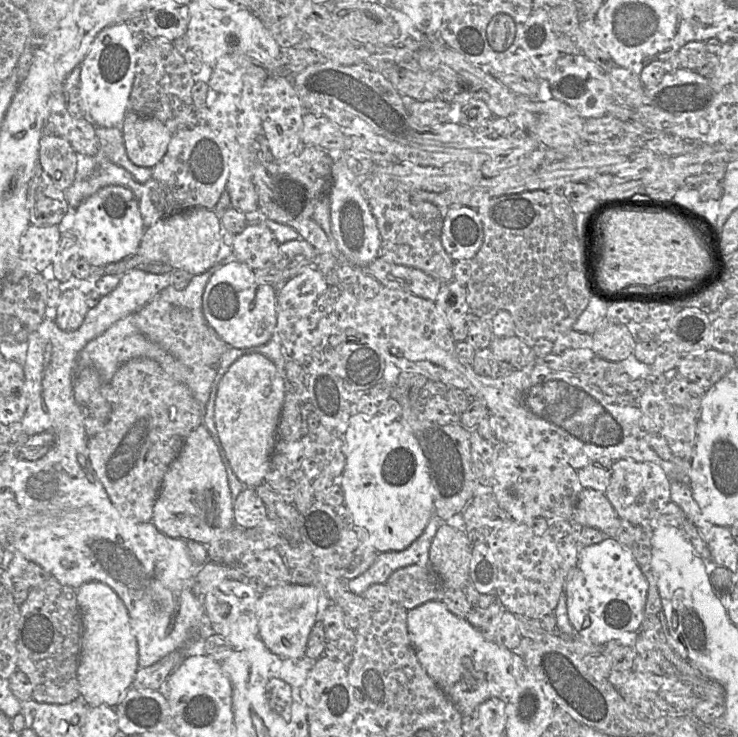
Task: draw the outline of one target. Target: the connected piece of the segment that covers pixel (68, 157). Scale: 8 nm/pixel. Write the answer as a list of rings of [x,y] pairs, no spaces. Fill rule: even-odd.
[[[46,135],[46,136],[42,136],[42,138],[40,139],[38,164],[50,176],[55,186],[57,186],[62,191],[68,189],[76,180],[79,156],[84,156],[84,155],[78,155],[77,152],[74,150],[74,148],[70,145],[70,143],[64,138],[58,136]]]

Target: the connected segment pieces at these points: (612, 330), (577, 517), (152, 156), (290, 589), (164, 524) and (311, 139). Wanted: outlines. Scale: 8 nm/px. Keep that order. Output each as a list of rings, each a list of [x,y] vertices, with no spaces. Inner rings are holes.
[[[607,320],[592,336],[592,350],[595,355],[611,362],[621,362],[633,355],[638,341],[627,325]]]
[[[590,488],[582,489],[572,519],[611,537],[617,536],[621,522],[606,494]]]
[[[127,112],[121,123],[129,160],[139,167],[154,167],[167,152],[172,133],[159,120]]]
[[[288,583],[267,587],[258,600],[258,636],[265,646],[281,658],[305,655],[310,632],[317,621],[320,589],[314,585]]]
[[[204,424],[186,438],[167,470],[153,508],[152,523],[168,537],[208,545],[234,525],[234,499],[218,447]]]
[[[313,113],[303,115],[301,141],[326,150],[333,160],[339,160],[342,150],[349,148],[349,136],[325,116]]]

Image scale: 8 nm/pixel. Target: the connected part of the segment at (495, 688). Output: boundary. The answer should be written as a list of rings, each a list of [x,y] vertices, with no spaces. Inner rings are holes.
[[[441,600],[407,610],[407,626],[418,661],[461,714],[471,713],[489,698],[507,700],[527,668],[518,651],[486,640],[479,629],[451,613]]]

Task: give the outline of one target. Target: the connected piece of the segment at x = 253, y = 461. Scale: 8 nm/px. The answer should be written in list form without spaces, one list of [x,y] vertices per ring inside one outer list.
[[[260,353],[240,356],[222,377],[215,401],[215,424],[231,468],[245,487],[264,483],[278,439],[286,395],[284,380],[274,363]]]

